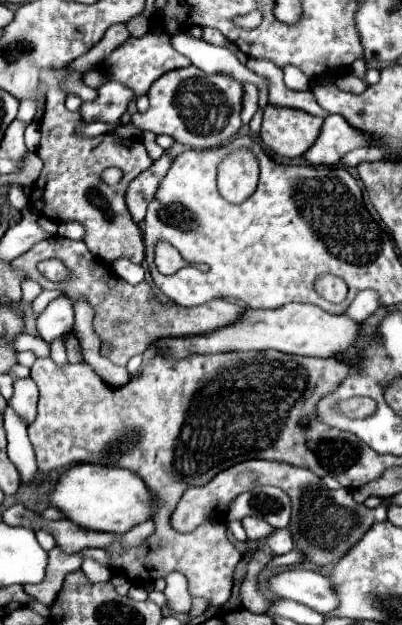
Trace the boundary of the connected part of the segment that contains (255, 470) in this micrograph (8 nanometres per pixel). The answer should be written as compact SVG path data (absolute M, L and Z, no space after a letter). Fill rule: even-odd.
M246 460L242 464L234 464L220 474L216 474L208 486L200 488L188 488L180 502L176 504L174 512L170 514L170 526L176 532L192 532L196 530L204 520L212 518L224 518L228 504L232 498L236 498L240 492L244 492L248 486L254 488L256 484L262 486L278 486L292 498L292 518L288 524L288 530L292 538L296 538L296 548L304 554L308 562L314 566L334 566L360 538L368 532L368 528L376 522L386 520L386 506L378 508L366 508L364 504L354 502L352 494L344 488L336 492L326 492L322 496L322 480L304 468L296 468L284 462L268 462L268 460Z

